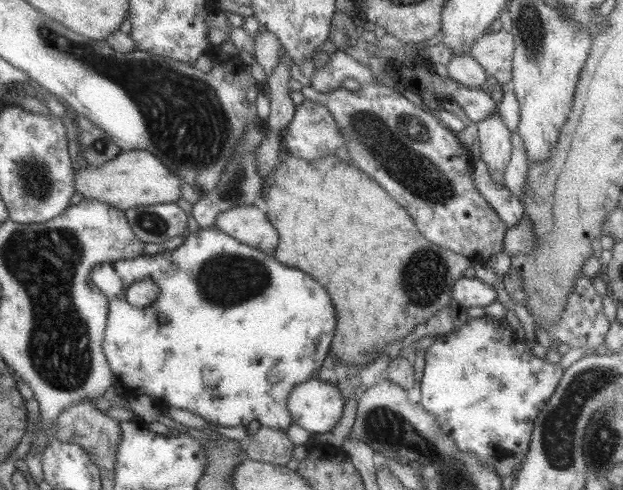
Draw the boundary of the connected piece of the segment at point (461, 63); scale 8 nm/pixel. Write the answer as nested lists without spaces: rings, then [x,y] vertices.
[[[469,54],[452,56],[447,71],[448,78],[454,83],[470,90],[477,90],[485,85],[485,70]]]

